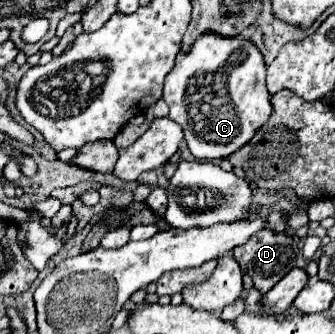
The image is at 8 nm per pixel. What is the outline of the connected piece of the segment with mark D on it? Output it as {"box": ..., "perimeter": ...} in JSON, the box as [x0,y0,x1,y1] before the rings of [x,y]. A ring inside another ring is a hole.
{"box":[234,229,298,293],"perimeter":[[[262,229],[250,237],[248,243],[234,249],[234,259],[240,263],[242,271],[252,277],[254,285],[262,293],[268,293],[290,269],[294,269],[298,245],[284,233]]]}

